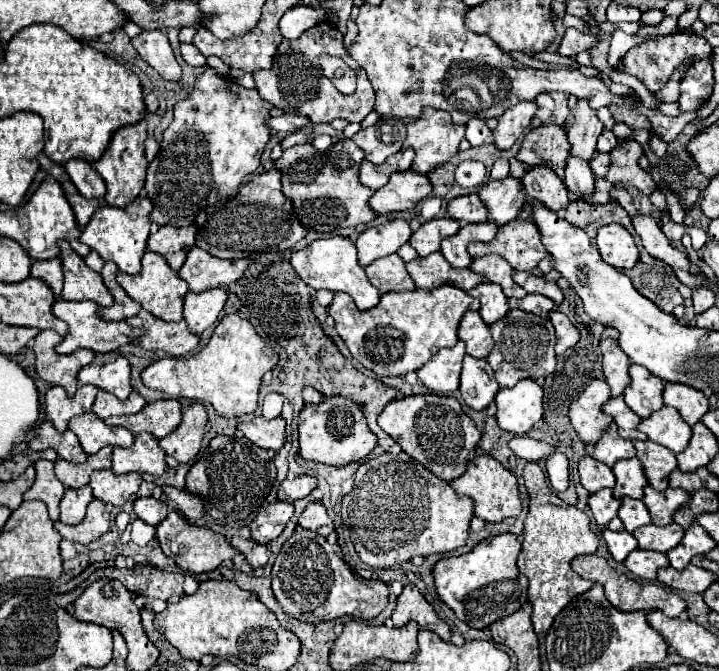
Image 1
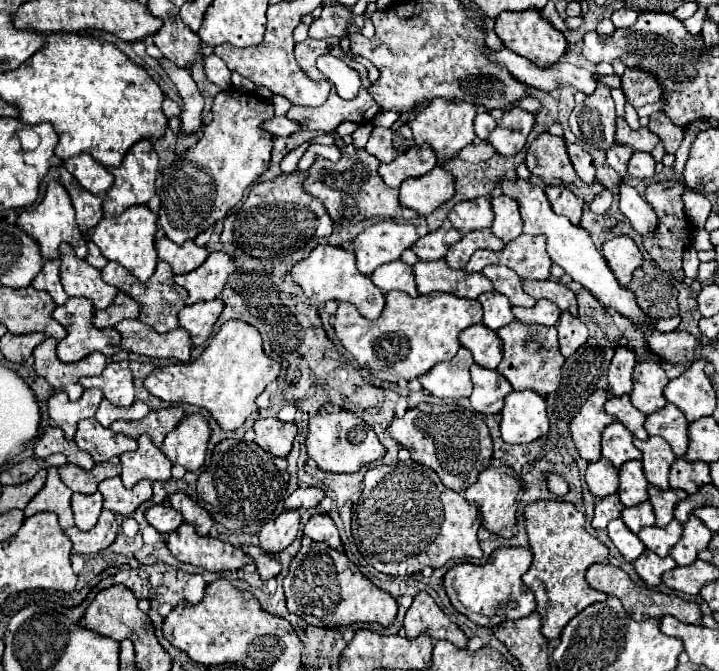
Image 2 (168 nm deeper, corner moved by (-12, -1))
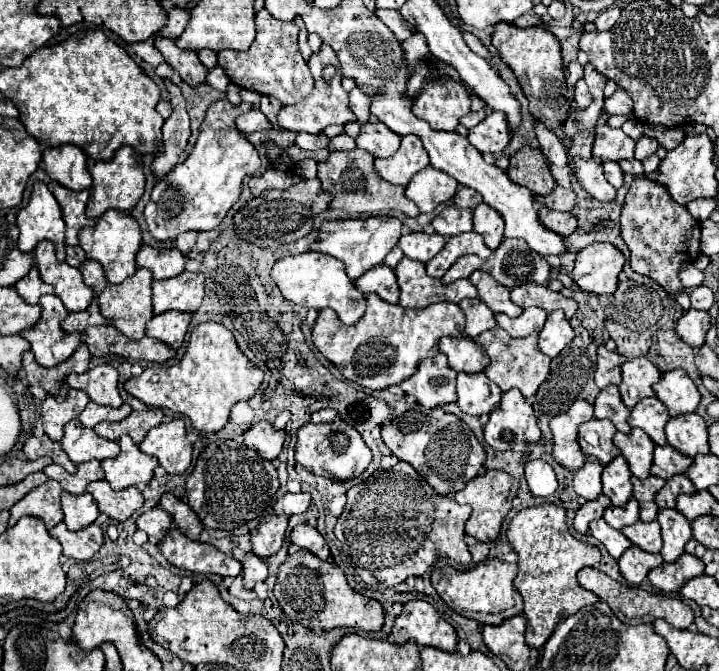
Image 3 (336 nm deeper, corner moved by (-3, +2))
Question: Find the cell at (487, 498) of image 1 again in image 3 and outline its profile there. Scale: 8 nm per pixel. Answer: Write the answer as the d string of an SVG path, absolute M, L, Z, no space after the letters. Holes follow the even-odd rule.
M487 471L485 475L477 475L471 479L461 491L455 493L455 501L461 505L471 505L473 513L465 525L467 535L475 537L477 541L495 541L499 537L501 525L505 521L505 515L511 511L511 477L503 471Z

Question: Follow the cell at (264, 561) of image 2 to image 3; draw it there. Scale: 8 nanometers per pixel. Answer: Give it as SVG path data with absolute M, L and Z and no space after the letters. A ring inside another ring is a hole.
M233 549L233 557L237 561L241 561L241 565L243 565L241 575L243 575L245 589L253 589L255 583L267 579L267 563L265 563L265 559L259 559L253 553L243 553L241 549Z

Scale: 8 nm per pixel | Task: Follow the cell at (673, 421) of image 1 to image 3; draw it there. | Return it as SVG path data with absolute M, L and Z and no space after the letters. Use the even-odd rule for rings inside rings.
M655 397L641 399L629 415L629 425L643 429L653 439L655 445L667 443L665 431L663 431L667 421L669 421L669 413L667 413L665 405Z

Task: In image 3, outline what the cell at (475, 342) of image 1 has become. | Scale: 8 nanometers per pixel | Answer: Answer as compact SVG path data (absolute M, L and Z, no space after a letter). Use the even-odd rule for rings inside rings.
M441 339L439 351L447 355L449 367L457 373L481 373L489 359L473 339Z

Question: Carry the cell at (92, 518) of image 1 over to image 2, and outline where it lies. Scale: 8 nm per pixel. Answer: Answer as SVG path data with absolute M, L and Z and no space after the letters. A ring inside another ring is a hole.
M102 510L100 518L98 518L98 522L92 530L82 532L74 526L74 528L68 528L66 534L74 544L74 552L96 554L96 552L108 548L114 542L116 534L118 534L118 524L116 524L112 510Z

